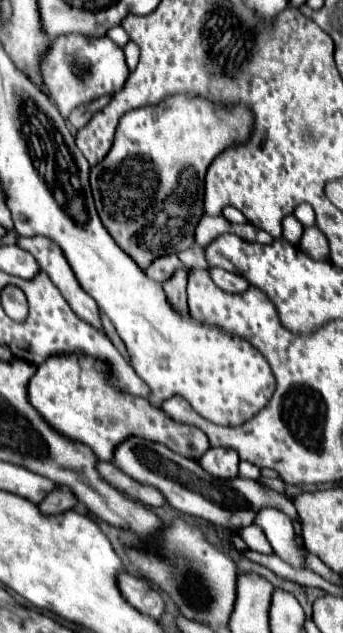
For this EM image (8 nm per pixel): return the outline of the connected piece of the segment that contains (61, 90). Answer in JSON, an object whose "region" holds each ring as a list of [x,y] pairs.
{"region":[[[81,34],[59,36],[51,40],[49,48],[43,52],[39,68],[51,100],[57,104],[59,112],[65,118],[73,112],[73,108],[81,104],[89,104],[99,96],[121,90],[129,76],[129,68],[125,64],[121,46],[117,46],[107,36],[101,36],[101,38],[81,36]]]}

